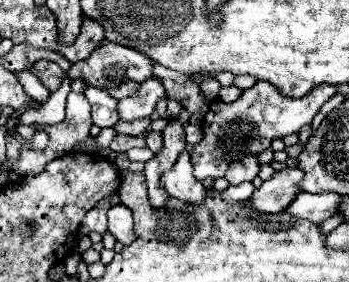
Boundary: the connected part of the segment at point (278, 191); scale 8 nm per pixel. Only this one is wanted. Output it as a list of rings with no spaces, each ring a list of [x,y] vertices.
[[[297,167],[275,173],[269,181],[253,191],[253,195],[249,197],[251,209],[259,213],[283,211],[283,207],[287,207],[287,203],[291,203],[291,199],[299,193],[299,179],[303,179],[303,171],[299,171]]]

